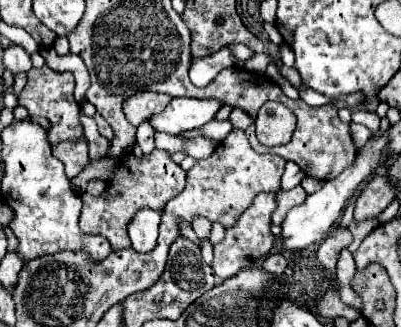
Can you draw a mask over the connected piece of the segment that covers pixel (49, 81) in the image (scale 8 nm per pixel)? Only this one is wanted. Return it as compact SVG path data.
M45 65L41 69L31 69L27 73L27 85L23 87L23 91L17 97L17 105L25 107L29 111L29 115L43 115L49 119L51 129L47 131L47 139L51 145L57 145L65 139L77 141L83 137L83 129L79 125L79 105L73 99L73 87L75 87L75 83L73 83L71 75L57 73Z

